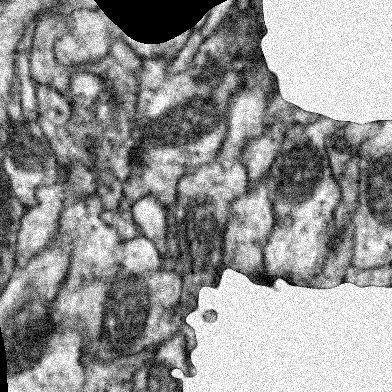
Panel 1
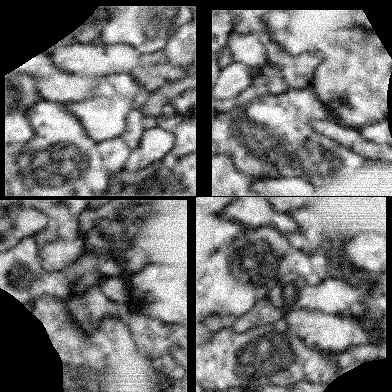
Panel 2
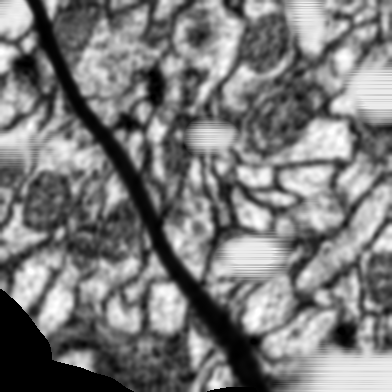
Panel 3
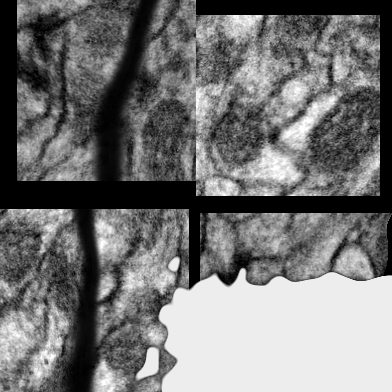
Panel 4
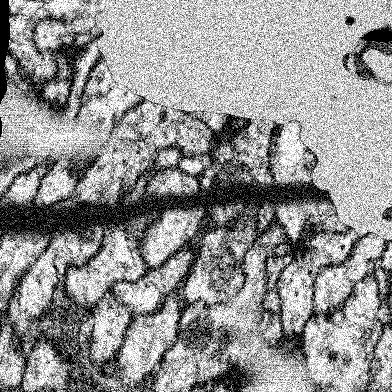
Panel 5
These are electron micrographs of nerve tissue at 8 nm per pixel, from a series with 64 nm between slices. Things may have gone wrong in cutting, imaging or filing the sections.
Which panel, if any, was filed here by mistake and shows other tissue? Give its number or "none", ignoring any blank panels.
none

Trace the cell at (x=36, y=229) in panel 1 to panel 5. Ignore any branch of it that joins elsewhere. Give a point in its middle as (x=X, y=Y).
(x=330, y=289)

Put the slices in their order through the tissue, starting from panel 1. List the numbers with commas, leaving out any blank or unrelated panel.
1, 2, 3, 4, 5

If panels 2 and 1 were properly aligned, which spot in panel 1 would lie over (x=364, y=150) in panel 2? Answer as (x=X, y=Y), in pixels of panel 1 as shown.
(x=212, y=25)

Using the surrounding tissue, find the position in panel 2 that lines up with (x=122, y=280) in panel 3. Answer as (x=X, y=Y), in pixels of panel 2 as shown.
(x=291, y=239)

